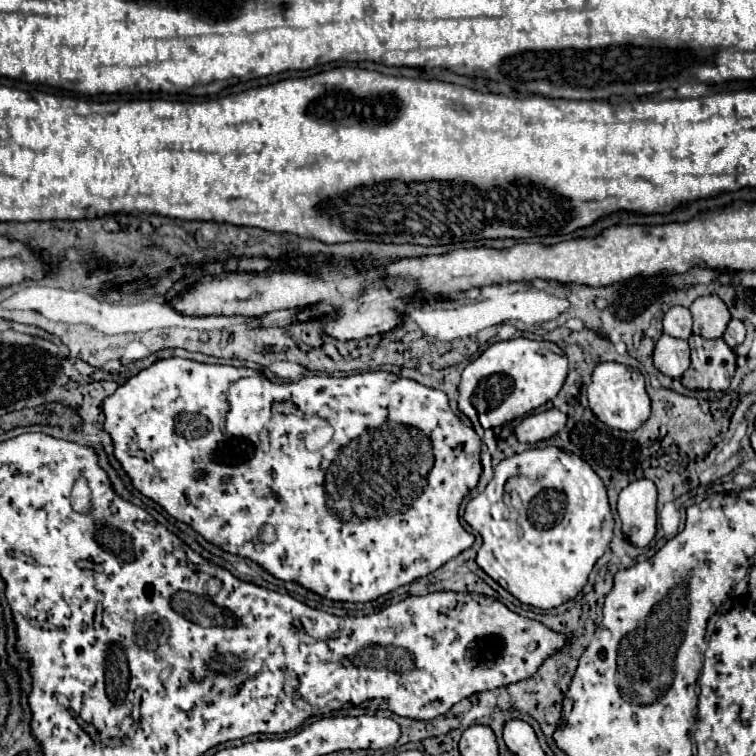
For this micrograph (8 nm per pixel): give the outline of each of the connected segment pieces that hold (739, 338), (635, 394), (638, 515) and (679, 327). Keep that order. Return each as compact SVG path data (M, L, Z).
M731 320L731 324L727 326L727 332L723 334L723 340L727 342L727 346L731 350L735 350L739 344L743 344L745 340L745 326L741 320Z
M617 362L599 364L593 372L593 380L587 388L587 396L589 396L589 408L593 410L593 414L603 424L615 430L623 430L623 432L637 430L649 418L649 412L651 412L643 374L625 364L617 364Z
M635 480L619 494L617 512L625 538L635 546L647 546L657 530L657 488L651 480Z
M683 306L669 308L663 318L663 332L673 338L687 340L691 336L691 312Z

